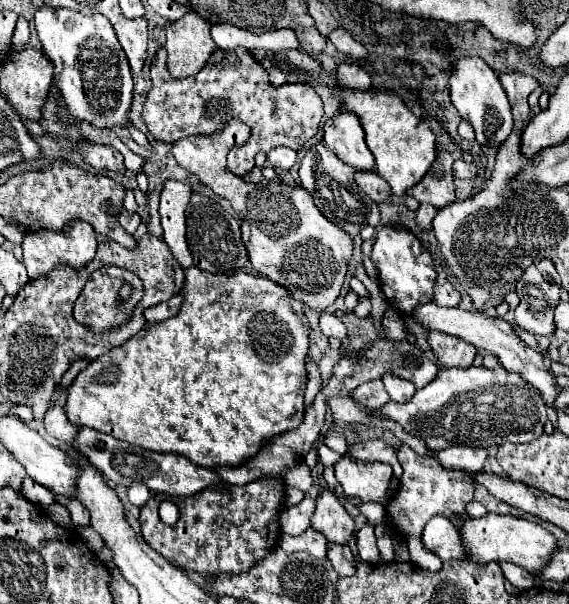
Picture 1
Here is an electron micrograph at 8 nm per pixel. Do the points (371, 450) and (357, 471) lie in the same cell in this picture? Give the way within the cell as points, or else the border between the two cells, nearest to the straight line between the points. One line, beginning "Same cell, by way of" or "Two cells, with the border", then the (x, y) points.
Two cells, with the border (346, 454), (350, 459), (353, 459), (354, 461), (388, 463), (388, 465), (392, 466), (393, 474)

